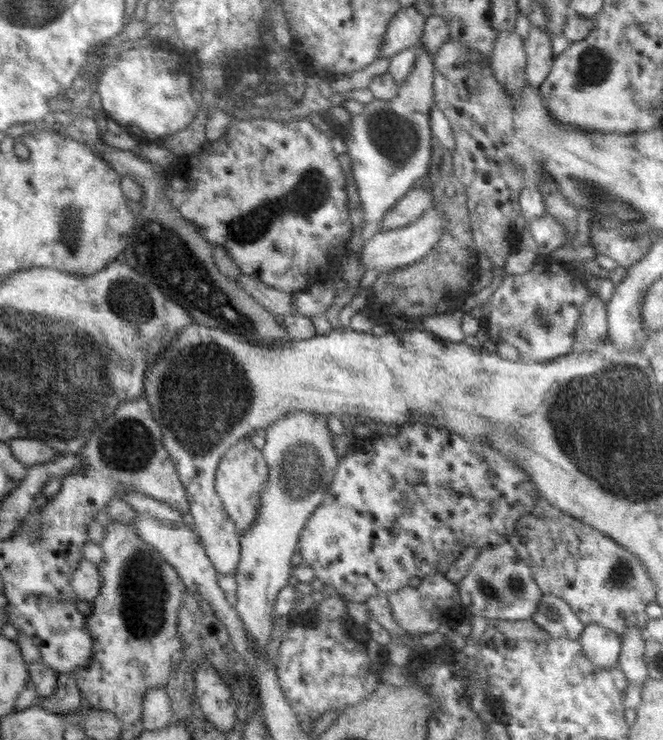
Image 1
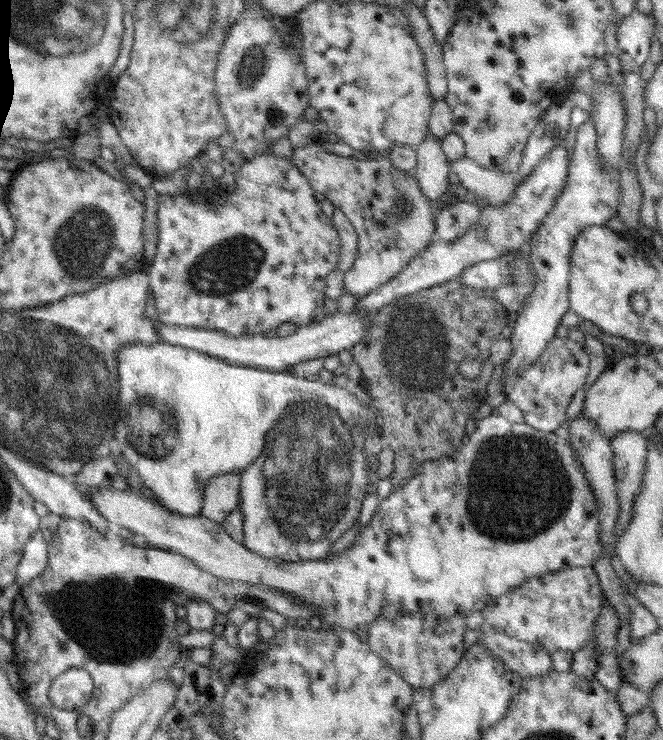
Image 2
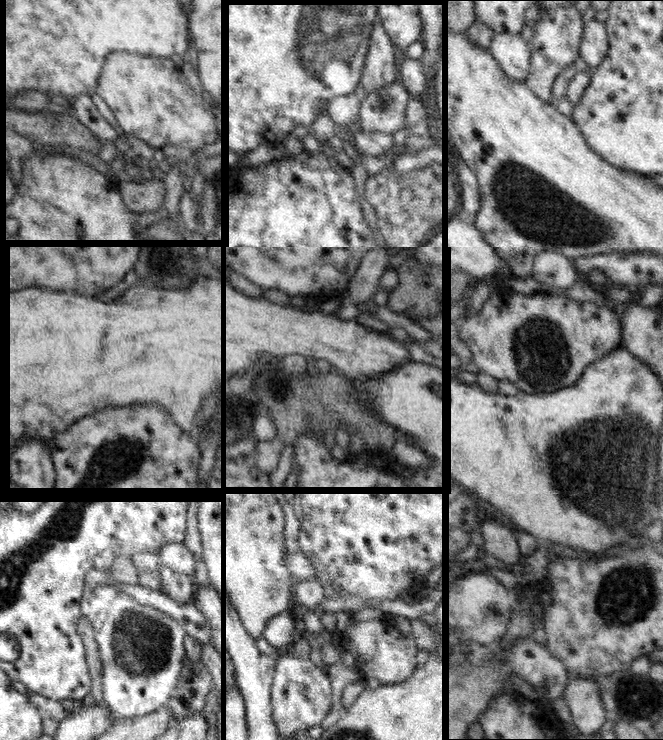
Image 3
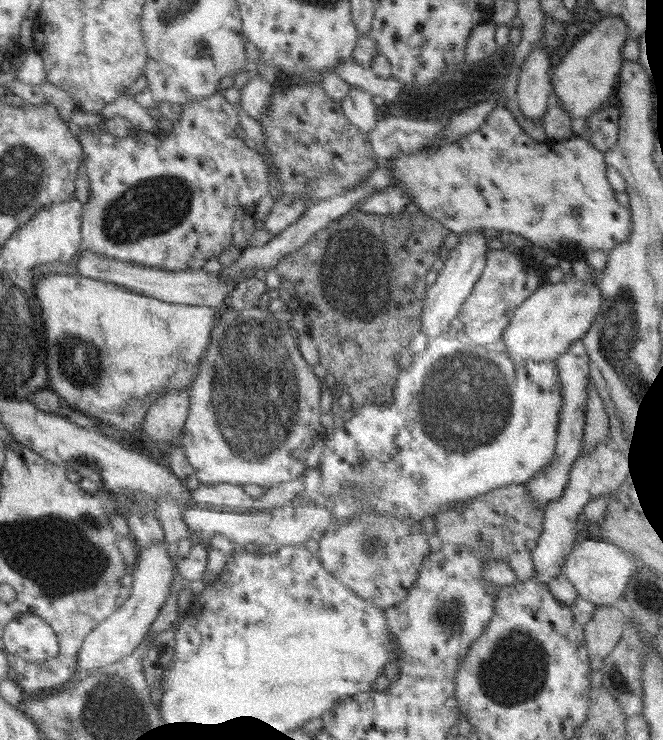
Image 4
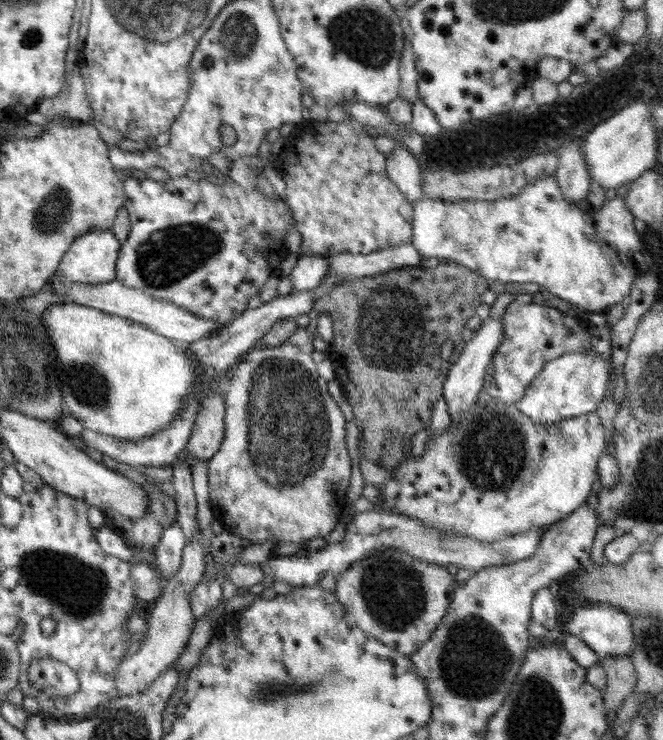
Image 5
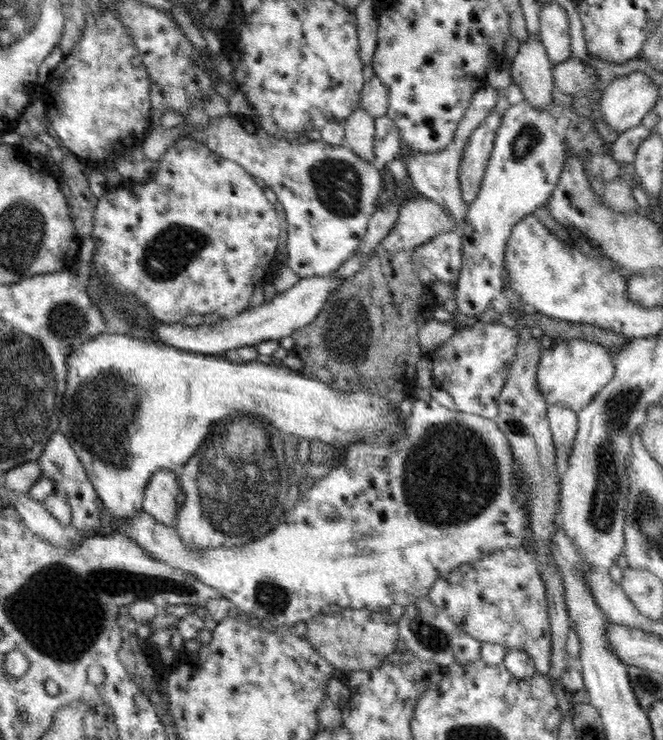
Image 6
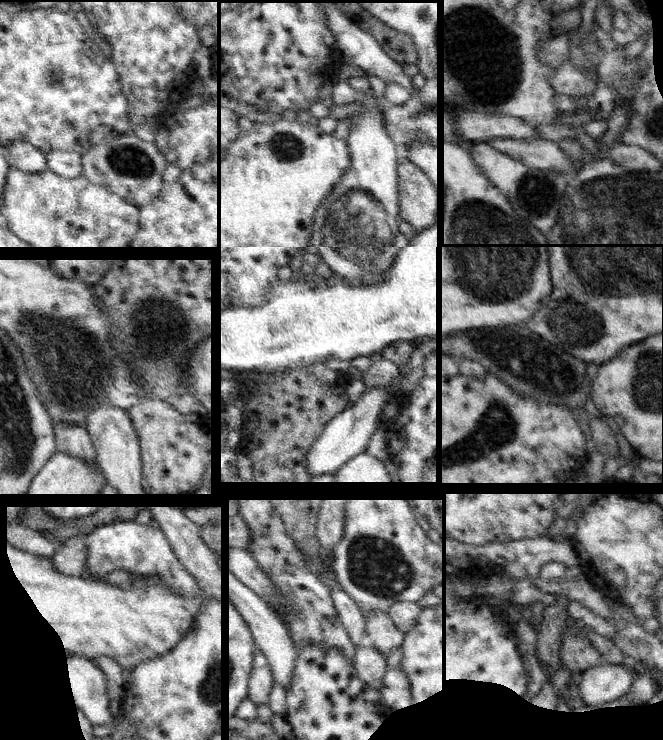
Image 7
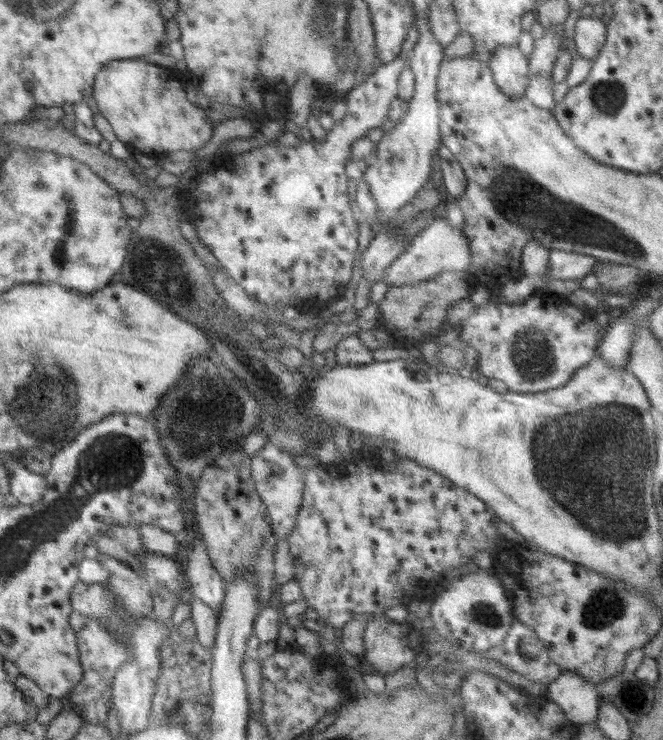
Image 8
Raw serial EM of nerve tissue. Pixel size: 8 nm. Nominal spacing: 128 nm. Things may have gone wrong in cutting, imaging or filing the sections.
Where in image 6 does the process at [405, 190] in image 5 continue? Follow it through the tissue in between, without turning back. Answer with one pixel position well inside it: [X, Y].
[360, 128]

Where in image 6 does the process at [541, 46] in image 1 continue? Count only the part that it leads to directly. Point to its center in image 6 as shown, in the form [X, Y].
[475, 157]

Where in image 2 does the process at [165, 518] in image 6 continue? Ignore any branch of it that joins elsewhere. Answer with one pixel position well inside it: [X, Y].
[220, 497]

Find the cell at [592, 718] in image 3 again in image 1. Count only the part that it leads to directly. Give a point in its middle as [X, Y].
[601, 648]

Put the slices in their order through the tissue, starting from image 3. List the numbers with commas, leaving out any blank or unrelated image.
3, 8, 1, 7, 6, 2, 4, 5

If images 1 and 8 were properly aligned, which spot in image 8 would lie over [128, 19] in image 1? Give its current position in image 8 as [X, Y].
[134, 33]

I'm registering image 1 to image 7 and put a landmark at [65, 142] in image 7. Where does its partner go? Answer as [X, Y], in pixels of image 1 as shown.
[554, 632]

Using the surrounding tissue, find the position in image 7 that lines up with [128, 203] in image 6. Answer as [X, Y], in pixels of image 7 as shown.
[564, 456]

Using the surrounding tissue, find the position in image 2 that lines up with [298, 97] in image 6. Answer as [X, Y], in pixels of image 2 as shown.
[368, 112]

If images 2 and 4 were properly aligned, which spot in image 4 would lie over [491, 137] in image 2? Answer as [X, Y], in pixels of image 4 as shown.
[420, 57]

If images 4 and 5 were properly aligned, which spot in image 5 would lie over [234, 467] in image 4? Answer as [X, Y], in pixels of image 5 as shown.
[260, 511]

